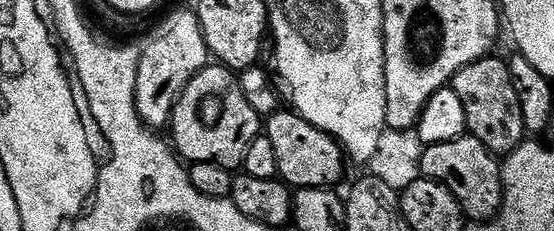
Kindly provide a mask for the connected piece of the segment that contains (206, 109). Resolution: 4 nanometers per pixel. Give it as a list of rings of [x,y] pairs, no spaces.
[[[210,62],[201,68],[179,94],[169,116],[167,132],[173,135],[172,147],[182,161],[215,162],[230,170],[236,169],[247,150],[247,142],[263,128],[262,117],[243,98],[241,81],[234,69],[220,62]]]

